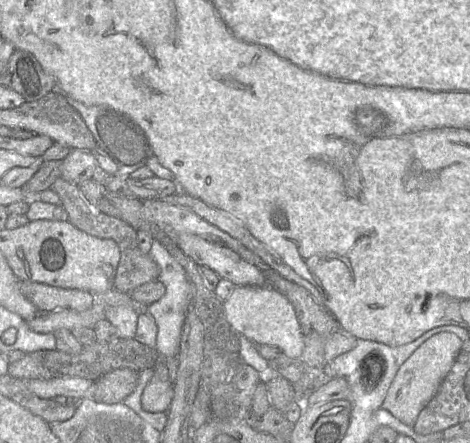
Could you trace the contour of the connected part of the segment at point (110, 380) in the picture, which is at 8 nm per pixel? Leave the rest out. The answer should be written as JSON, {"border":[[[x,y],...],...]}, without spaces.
{"border":[[[127,368],[116,369],[94,381],[91,395],[85,398],[91,398],[98,403],[104,404],[123,403],[125,398],[134,391],[137,382],[138,372]]]}

